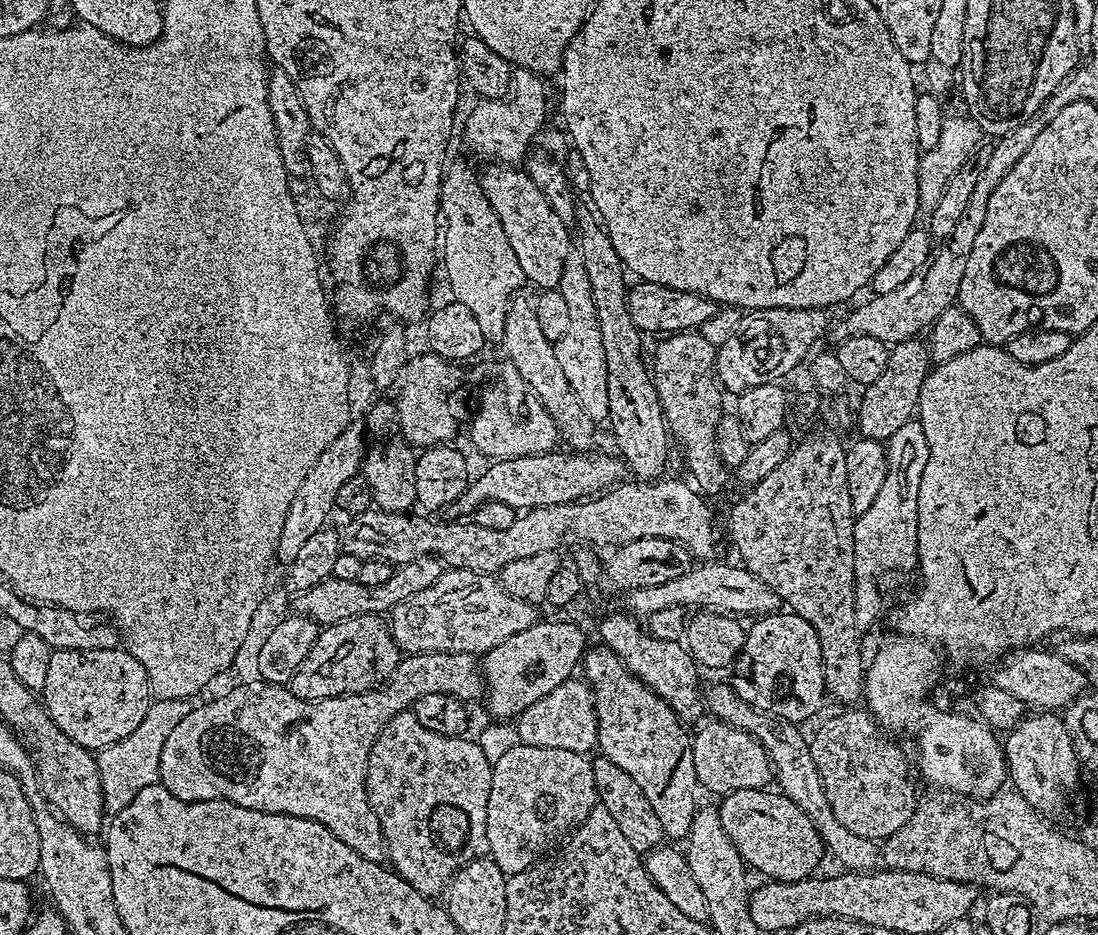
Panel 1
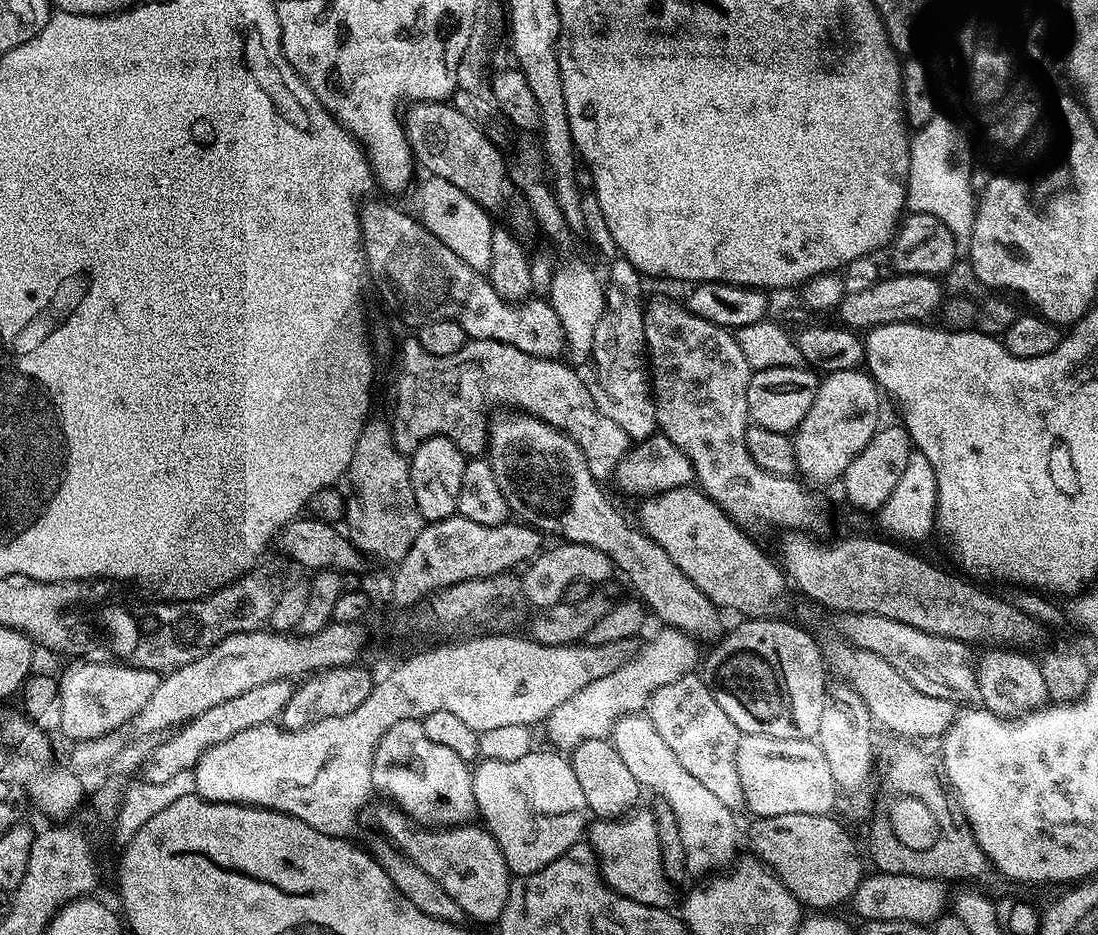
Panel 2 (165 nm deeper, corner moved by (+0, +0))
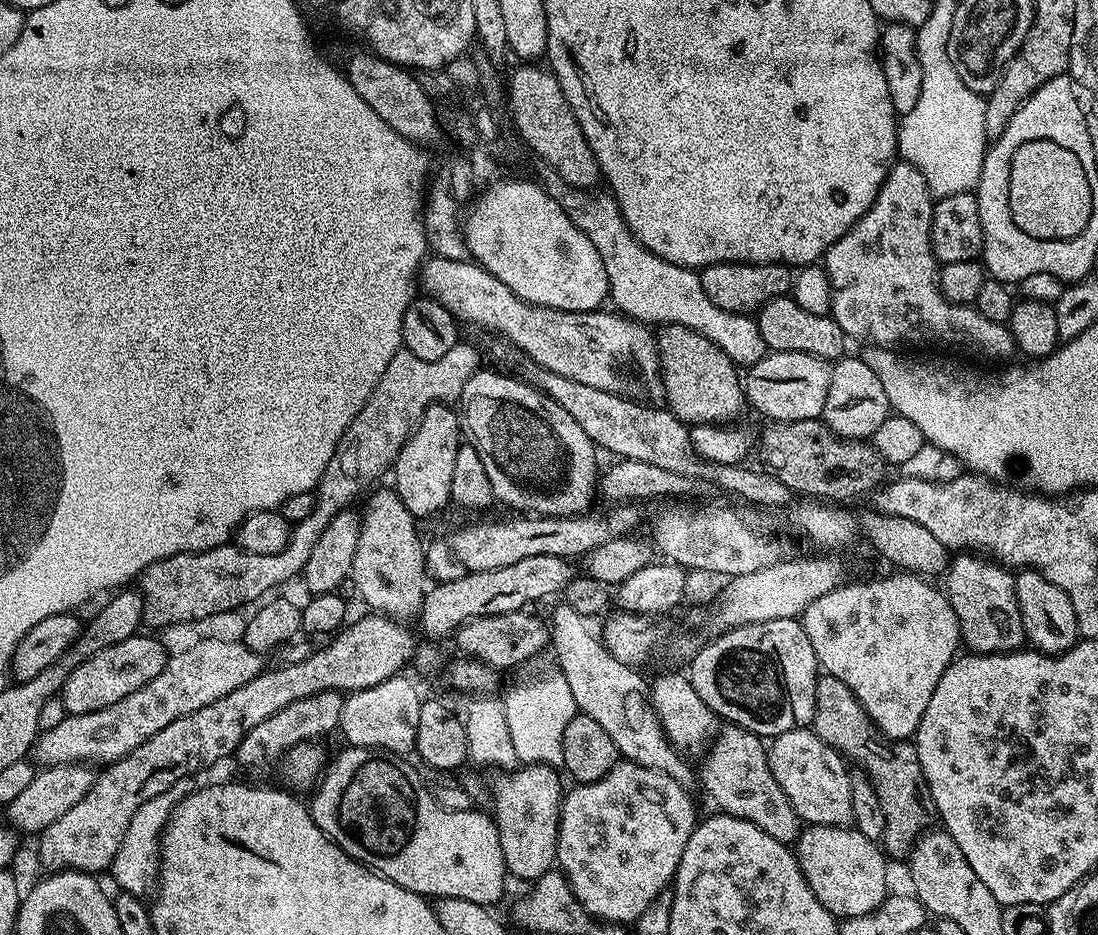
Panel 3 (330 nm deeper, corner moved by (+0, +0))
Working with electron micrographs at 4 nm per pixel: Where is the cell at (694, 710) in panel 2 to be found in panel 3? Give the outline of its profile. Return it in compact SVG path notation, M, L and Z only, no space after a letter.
M725 723L717 731L702 763L704 765L698 768L698 780L704 783L709 798L720 807L717 809L723 815L754 822L754 826L766 830L770 838L778 838L778 842L789 846L795 845L802 831L802 821L770 770L768 749L761 737L749 728Z

